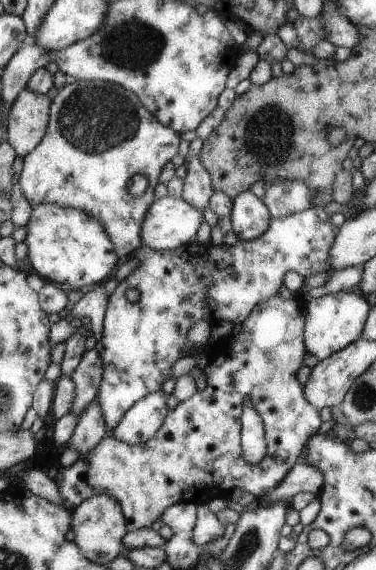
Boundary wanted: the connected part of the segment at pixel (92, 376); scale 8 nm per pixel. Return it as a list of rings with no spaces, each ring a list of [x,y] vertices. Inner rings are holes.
[[[95,348],[85,351],[71,378],[76,387],[76,397],[70,411],[79,418],[80,413],[97,397],[102,381],[102,359]]]

